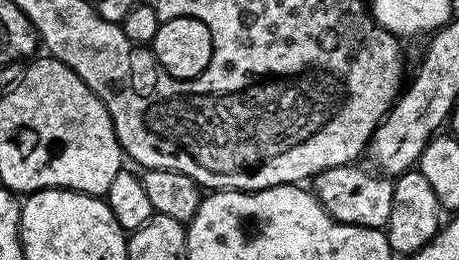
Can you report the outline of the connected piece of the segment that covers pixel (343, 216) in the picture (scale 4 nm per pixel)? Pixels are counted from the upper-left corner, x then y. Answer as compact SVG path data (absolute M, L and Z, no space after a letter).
M350 164L332 166L329 170L324 170L322 174L313 175L311 179L313 193L323 204L326 212L337 222L372 230L384 229L388 225L391 220L394 179L382 176L372 169L369 170L364 170L361 164Z

